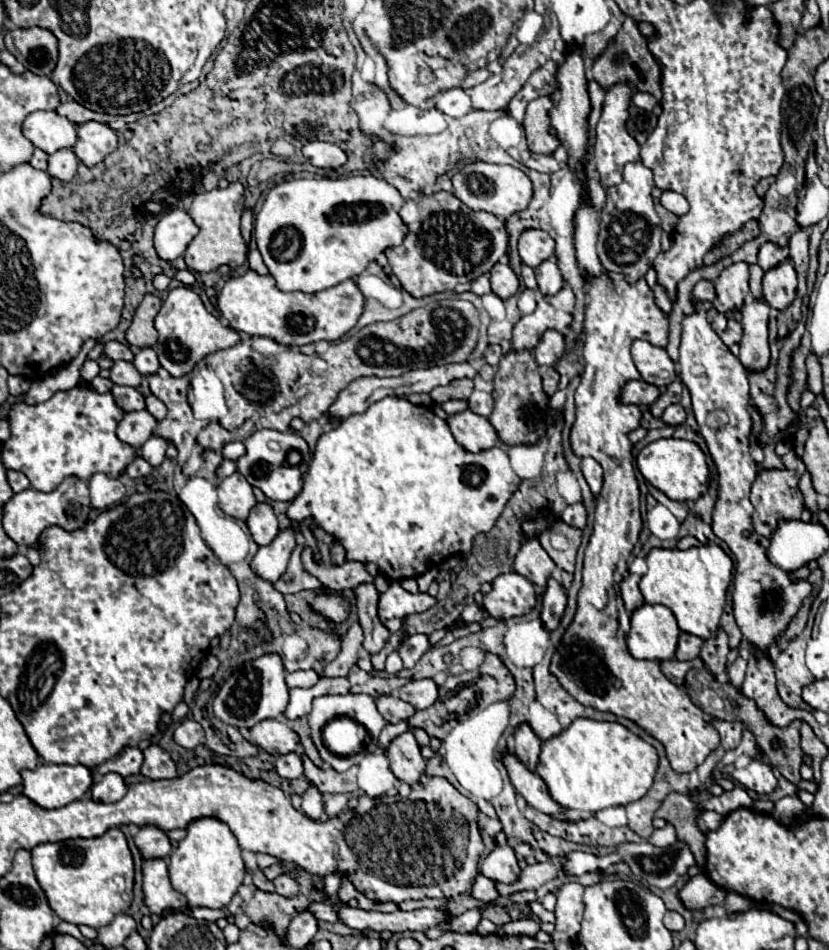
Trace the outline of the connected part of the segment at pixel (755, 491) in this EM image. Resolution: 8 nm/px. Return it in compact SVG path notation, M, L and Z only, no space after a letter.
M763 470L763 472L759 472L759 476L751 488L751 504L755 506L755 514L753 514L755 532L759 532L765 538L769 538L771 532L775 532L779 522L799 520L801 512L805 508L803 494L799 490L799 472L791 472L791 470Z

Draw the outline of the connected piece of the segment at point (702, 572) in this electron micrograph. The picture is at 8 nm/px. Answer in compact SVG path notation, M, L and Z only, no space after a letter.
M699 546L689 550L655 548L647 554L647 566L649 570L639 582L645 602L671 608L683 632L699 636L703 640L713 638L719 628L727 588L731 582L731 558L719 546Z

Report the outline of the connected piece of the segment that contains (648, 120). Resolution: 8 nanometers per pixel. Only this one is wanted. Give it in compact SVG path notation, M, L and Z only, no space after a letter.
M631 104L629 118L627 118L627 130L631 132L631 136L639 144L643 144L647 140L647 136L653 132L655 124L657 124L657 118L653 114L649 114L649 112L645 112L645 110Z

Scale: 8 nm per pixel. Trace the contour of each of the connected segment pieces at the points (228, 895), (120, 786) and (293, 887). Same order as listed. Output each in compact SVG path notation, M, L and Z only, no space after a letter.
M199 818L189 824L185 840L179 842L175 854L169 856L169 878L177 892L187 898L191 908L225 908L237 894L245 878L245 862L241 848L229 826L217 818Z
M113 772L101 776L91 790L95 802L117 802L125 796L125 792L127 792L127 786L125 786L123 778Z
M287 874L275 878L273 884L275 884L277 894L281 894L281 896L285 896L285 898L295 898L295 896L301 892L301 886L299 886L291 876L287 876Z

